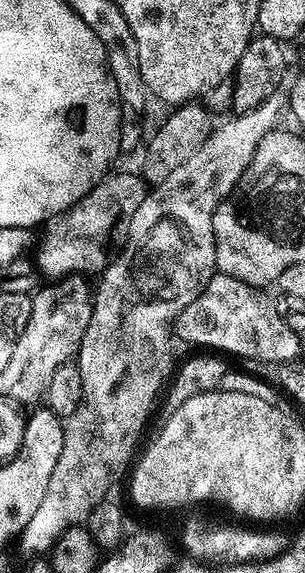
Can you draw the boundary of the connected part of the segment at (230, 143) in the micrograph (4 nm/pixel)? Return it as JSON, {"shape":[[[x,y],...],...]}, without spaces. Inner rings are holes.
{"shape":[[[275,90],[256,108],[237,114],[234,117],[236,119],[226,120],[221,127],[219,124],[193,150],[191,157],[178,165],[178,169],[174,169],[174,173],[170,173],[163,183],[153,186],[127,216],[128,232],[124,235],[124,244],[120,252],[117,255],[115,252],[107,266],[99,272],[100,284],[97,287],[95,285],[94,298],[91,300],[92,316],[74,359],[82,379],[80,404],[64,423],[62,451],[58,453],[58,463],[50,473],[42,505],[38,505],[34,517],[30,517],[18,535],[18,544],[24,557],[40,557],[48,553],[44,551],[51,552],[64,532],[83,524],[88,514],[107,496],[104,494],[112,483],[116,467],[137,454],[136,438],[143,433],[148,423],[148,414],[156,403],[160,386],[162,391],[174,371],[172,343],[175,321],[182,309],[186,309],[186,305],[198,297],[201,287],[216,271],[216,238],[212,232],[212,224],[217,218],[216,203],[222,202],[228,194],[229,198],[236,191],[236,182],[254,157],[258,141],[262,141],[267,131],[277,126],[280,106],[286,103],[286,95],[282,91]]]}

